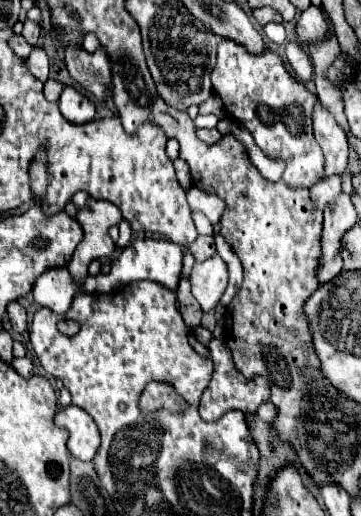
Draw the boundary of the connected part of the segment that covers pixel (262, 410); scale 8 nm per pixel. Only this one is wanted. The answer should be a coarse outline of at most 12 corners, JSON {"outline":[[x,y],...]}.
{"outline":[[271,402],[259,406],[257,416],[263,422],[273,422],[277,410]]}

